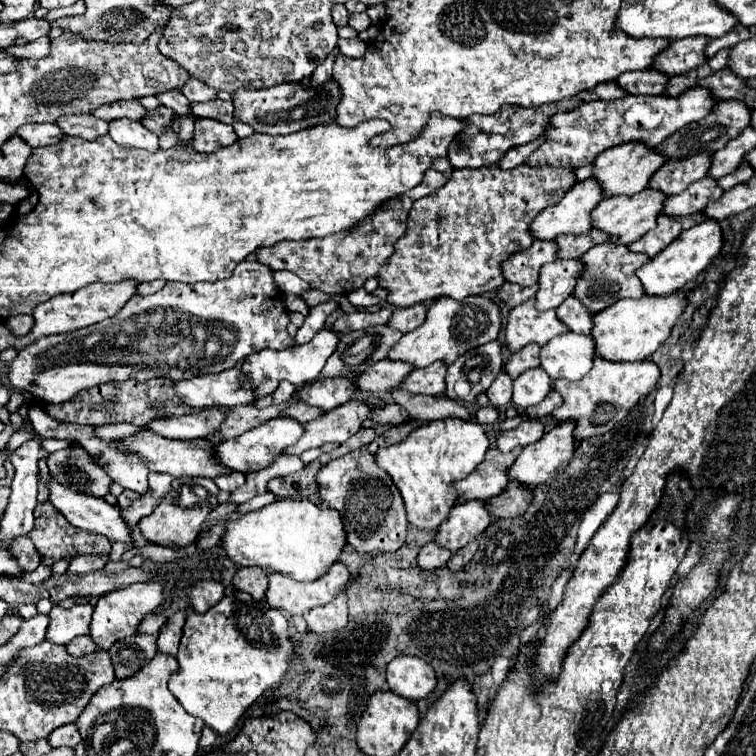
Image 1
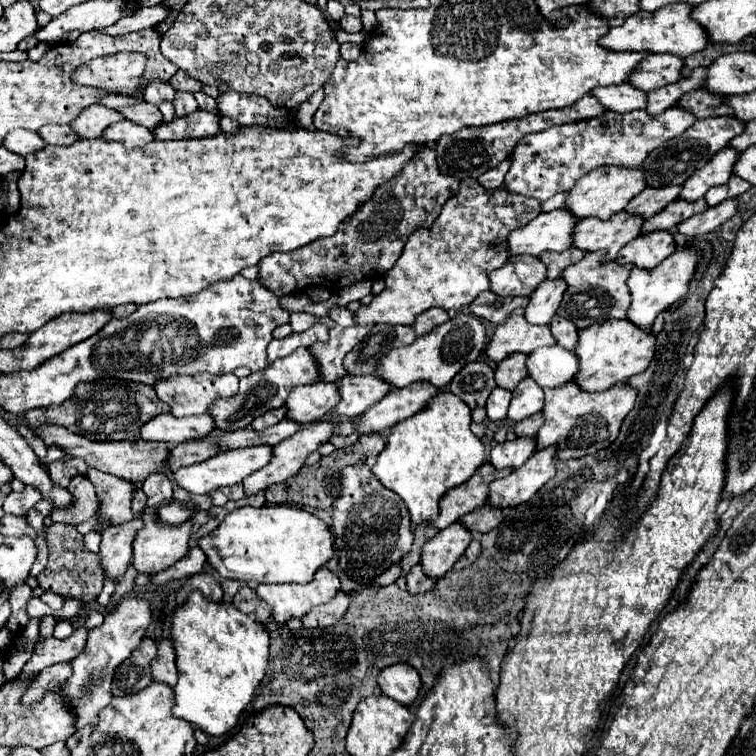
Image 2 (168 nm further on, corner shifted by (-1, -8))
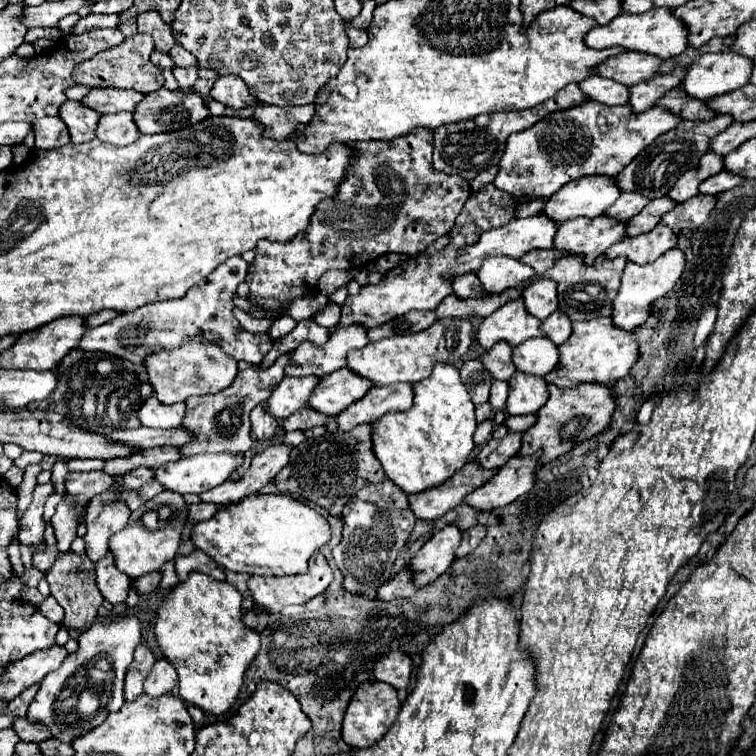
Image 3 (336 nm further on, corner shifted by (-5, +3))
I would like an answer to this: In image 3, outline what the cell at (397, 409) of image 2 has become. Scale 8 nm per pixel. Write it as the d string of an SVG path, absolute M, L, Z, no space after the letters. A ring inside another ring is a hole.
M389 384L383 388L371 388L361 400L353 402L349 408L335 416L339 430L353 430L359 424L371 424L387 412L407 410L413 404L411 384Z

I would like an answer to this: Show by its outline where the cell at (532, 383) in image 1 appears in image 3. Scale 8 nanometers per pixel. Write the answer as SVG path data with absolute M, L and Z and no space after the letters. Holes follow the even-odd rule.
M515 372L509 380L509 398L505 410L511 416L535 414L547 402L547 398L547 384L541 376L527 376L523 372Z

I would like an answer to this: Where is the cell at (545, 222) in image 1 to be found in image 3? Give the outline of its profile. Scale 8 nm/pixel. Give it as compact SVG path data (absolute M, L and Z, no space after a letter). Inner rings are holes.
M539 214L539 216L531 216L531 218L521 218L521 220L511 220L505 226L487 230L479 236L477 242L467 244L461 248L459 258L461 262L469 262L469 260L483 260L489 256L509 256L509 258L521 258L523 254L527 254L533 248L551 248L551 240L555 236L555 224L551 220L547 220L547 216Z

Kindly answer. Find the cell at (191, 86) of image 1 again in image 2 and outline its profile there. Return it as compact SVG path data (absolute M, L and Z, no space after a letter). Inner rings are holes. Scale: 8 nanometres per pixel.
M183 71L175 73L175 79L171 79L171 85L175 91L189 91L189 93L197 93L203 89L203 85L197 79L191 79Z

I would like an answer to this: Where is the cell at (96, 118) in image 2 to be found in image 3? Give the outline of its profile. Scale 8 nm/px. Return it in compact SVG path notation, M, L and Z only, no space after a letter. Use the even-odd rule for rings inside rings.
M65 100L59 106L59 118L69 128L71 144L83 144L95 138L95 124L99 122L99 112L91 108L81 108L79 102Z

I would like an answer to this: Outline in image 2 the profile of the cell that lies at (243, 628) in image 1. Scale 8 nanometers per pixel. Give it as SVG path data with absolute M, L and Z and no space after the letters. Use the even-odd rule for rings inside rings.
M193 591L185 605L177 607L171 627L173 647L177 651L177 671L179 681L173 687L175 705L173 715L187 719L195 727L203 729L207 735L227 735L237 725L241 711L253 701L255 691L261 687L267 667L269 667L269 631L255 615L241 613L233 603L213 603L207 601L199 591Z

